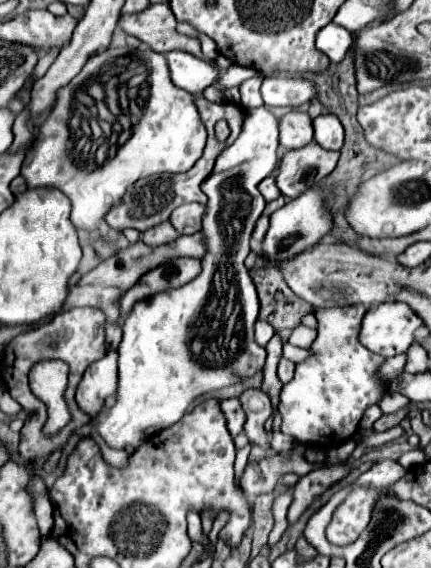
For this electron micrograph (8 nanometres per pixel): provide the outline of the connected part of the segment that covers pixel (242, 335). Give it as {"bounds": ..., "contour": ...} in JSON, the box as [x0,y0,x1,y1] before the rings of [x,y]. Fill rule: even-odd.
{"bounds":[94,107,278,449],"contour":[[[266,107],[246,111],[246,121],[238,141],[234,141],[220,153],[210,177],[202,183],[202,191],[208,195],[206,213],[202,217],[202,235],[206,241],[202,273],[194,281],[178,289],[166,289],[154,297],[138,301],[122,323],[124,337],[118,347],[118,401],[106,413],[98,413],[94,425],[110,447],[124,449],[126,445],[132,445],[136,449],[144,441],[144,431],[148,427],[162,431],[164,427],[174,425],[182,419],[188,405],[202,393],[230,387],[232,383],[238,383],[240,377],[252,377],[264,369],[266,349],[262,349],[254,341],[254,323],[258,319],[258,295],[250,273],[244,265],[244,259],[250,253],[248,241],[254,231],[254,225],[266,207],[264,197],[258,193],[258,183],[264,177],[268,177],[276,169],[276,165],[278,119]],[[210,293],[212,313],[202,313],[210,299]]]}

